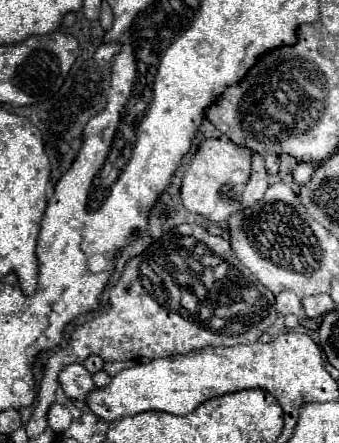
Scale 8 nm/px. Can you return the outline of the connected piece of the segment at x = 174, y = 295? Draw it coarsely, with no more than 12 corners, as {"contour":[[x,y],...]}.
{"contour":[[200,225],[128,259],[108,311],[38,385],[90,355],[158,359],[254,343],[274,295]]}

